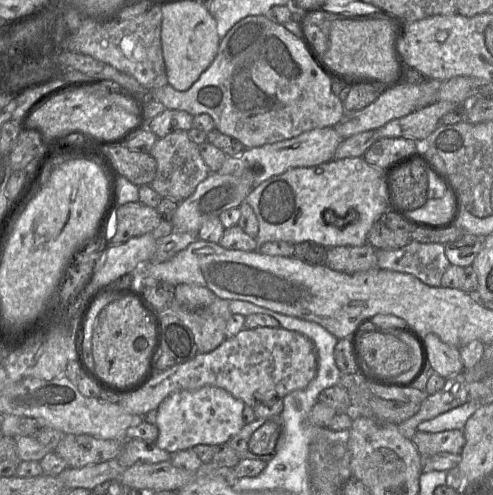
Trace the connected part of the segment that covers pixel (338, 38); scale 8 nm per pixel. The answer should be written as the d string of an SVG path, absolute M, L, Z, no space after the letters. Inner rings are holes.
M374 13L355 16L348 20L335 20L331 25L328 48L323 53L323 59L329 67L351 78L369 78L395 83L402 75L398 53L401 35L400 25L376 17Z

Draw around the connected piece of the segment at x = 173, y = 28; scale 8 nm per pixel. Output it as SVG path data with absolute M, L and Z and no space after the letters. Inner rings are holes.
M181 1L162 6L161 43L168 84L175 90L192 87L214 61L220 38L217 22L201 2Z

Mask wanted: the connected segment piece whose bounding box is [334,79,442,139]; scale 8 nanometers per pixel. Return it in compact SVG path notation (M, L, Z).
M425 79L419 84L404 83L394 89L381 93L378 98L365 108L353 113L346 113L344 118L334 126L342 139L355 134L376 130L393 119L400 118L438 101L438 92L442 82L436 79Z

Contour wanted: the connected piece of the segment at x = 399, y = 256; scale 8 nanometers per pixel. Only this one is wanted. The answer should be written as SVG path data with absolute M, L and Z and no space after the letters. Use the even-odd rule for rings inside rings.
M410 241L394 250L376 249L378 267L408 273L433 287L442 286L442 277L450 262L445 245Z

